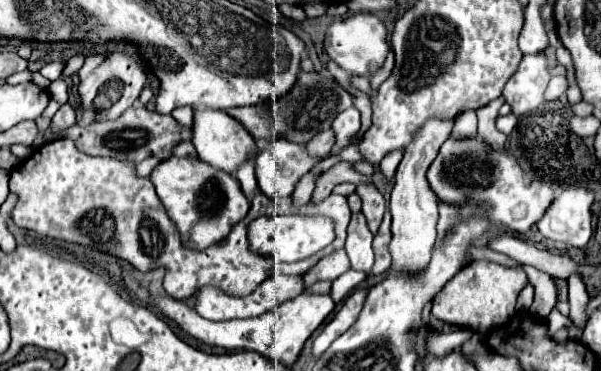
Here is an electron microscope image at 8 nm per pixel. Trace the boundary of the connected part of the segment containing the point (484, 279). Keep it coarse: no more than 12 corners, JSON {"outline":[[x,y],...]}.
{"outline":[[472,261],[434,297],[432,315],[478,333],[514,315],[522,269]]}

